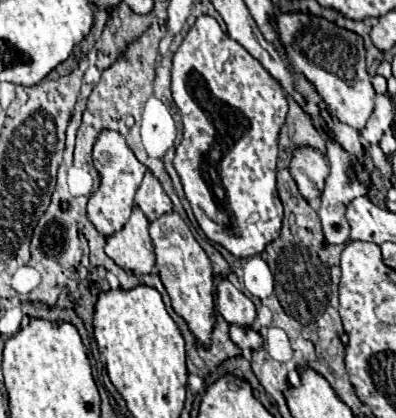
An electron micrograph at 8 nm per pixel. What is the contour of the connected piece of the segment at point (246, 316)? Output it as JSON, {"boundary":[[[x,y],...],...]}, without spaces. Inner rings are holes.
{"boundary":[[[228,278],[220,280],[216,286],[216,306],[224,320],[230,324],[252,326],[256,320],[254,302],[242,290],[238,290]]]}

